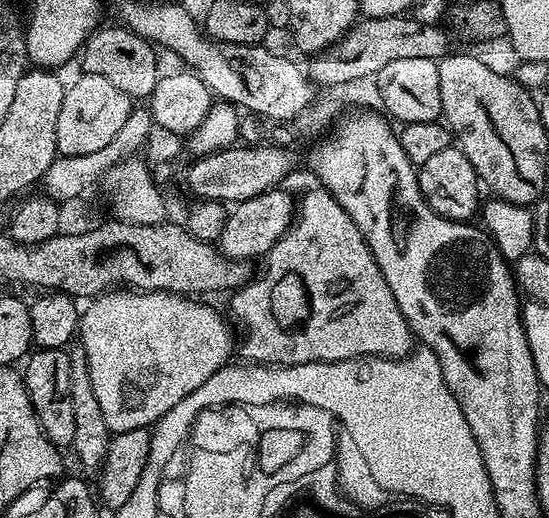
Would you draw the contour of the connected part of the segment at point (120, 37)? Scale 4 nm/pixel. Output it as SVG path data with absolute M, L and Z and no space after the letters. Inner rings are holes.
M113 24L95 29L86 38L80 51L82 58L82 74L92 76L104 76L104 80L109 80L120 92L124 92L132 100L149 99L152 88L156 88L160 77L158 70L158 54L153 42L146 38L141 38L136 32L132 32L127 26Z

